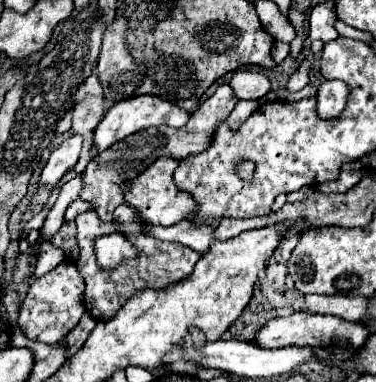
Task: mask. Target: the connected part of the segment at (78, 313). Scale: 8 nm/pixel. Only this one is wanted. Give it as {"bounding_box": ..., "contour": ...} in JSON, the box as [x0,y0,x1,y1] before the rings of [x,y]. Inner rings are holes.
{"bounding_box":[17,260,85,344],"contour":[[[63,260],[57,268],[53,268],[45,276],[33,280],[33,284],[21,304],[17,326],[31,340],[45,342],[45,344],[59,342],[65,334],[69,334],[69,330],[73,330],[79,324],[79,320],[85,312],[83,290],[85,290],[83,276],[79,274],[79,270],[75,268],[73,262]]]}

